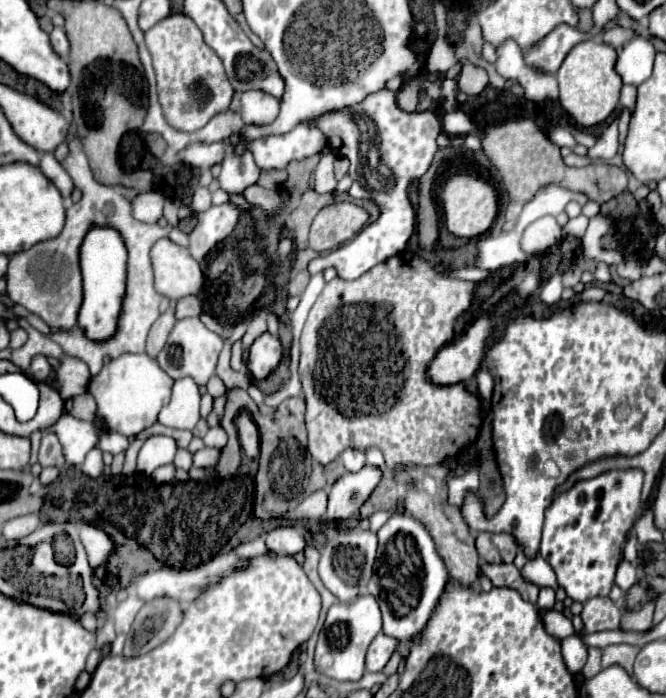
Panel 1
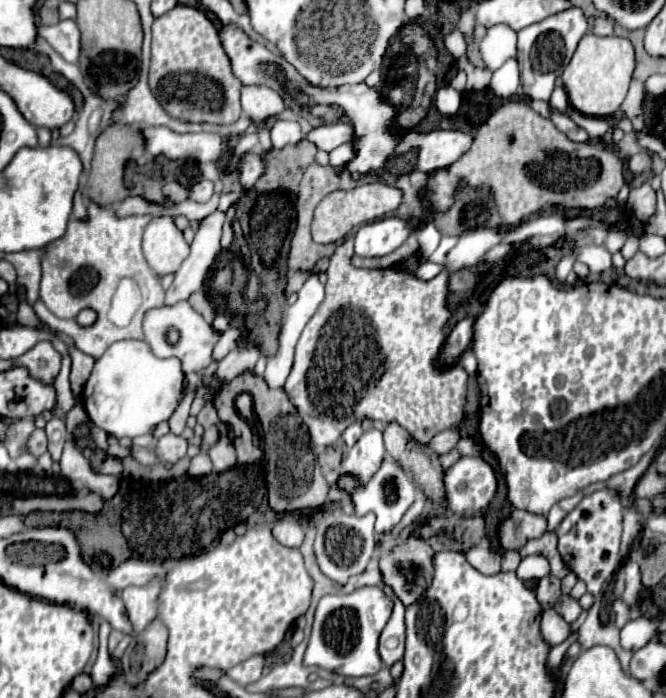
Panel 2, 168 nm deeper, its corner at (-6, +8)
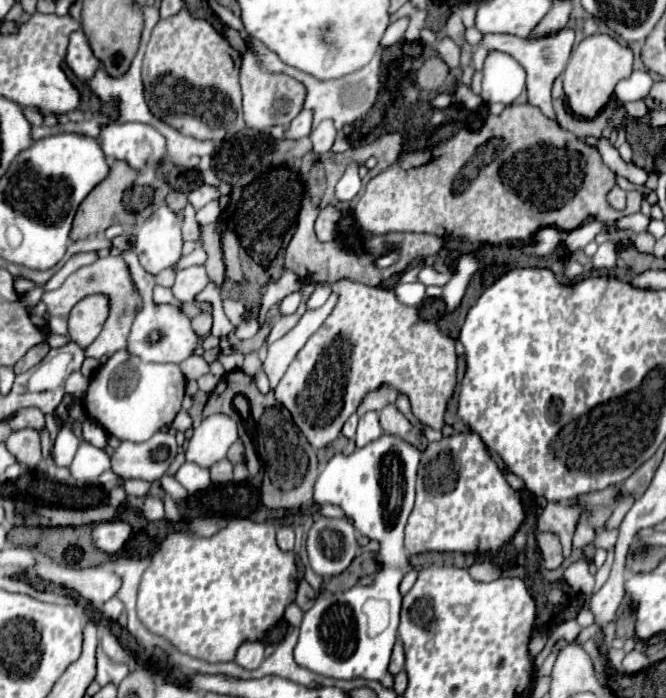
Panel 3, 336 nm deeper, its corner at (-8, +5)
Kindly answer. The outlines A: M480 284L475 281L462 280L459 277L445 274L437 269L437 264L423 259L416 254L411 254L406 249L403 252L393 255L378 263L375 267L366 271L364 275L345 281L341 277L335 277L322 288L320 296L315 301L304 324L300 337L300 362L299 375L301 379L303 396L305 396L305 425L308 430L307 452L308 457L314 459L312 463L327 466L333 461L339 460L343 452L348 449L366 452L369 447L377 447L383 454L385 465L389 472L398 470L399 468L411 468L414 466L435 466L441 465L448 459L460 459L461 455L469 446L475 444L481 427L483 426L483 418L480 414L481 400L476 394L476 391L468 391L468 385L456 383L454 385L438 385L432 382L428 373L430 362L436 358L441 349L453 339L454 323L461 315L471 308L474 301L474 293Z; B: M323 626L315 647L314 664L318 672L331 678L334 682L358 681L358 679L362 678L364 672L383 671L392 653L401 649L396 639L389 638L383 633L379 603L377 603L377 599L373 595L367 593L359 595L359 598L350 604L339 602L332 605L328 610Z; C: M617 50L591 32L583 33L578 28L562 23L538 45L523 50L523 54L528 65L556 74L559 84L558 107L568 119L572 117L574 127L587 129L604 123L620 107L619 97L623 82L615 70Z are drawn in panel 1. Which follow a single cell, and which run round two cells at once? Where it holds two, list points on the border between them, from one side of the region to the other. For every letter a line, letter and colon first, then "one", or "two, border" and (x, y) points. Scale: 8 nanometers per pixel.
A: one
B: two, border (382, 632), (367, 646), (364, 657), (365, 671)
C: two, border (594, 37), (578, 42), (565, 55), (555, 73)

